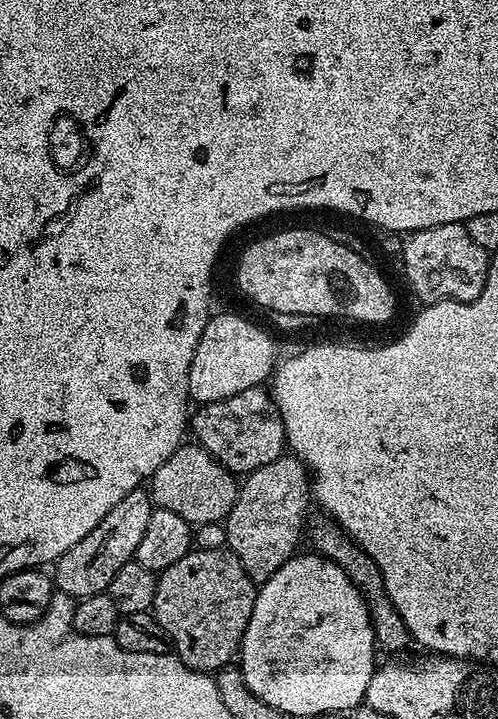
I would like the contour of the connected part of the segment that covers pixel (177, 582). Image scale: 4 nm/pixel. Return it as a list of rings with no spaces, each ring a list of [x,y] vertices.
[[[227,547],[199,548],[157,575],[150,611],[187,668],[215,674],[237,659],[254,610],[258,584],[242,570],[242,562]]]

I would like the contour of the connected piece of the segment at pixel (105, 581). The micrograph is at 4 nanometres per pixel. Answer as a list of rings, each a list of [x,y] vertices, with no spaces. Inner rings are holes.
[[[143,487],[135,488],[114,510],[82,538],[82,542],[74,542],[66,554],[62,554],[54,561],[54,584],[65,596],[79,598],[107,592],[114,574],[122,570],[122,566],[135,557],[138,542],[142,542],[142,534],[146,534],[146,522],[150,522],[150,514],[154,510],[151,495]]]

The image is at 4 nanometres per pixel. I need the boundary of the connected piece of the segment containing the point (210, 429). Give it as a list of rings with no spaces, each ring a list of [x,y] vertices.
[[[261,386],[242,390],[230,398],[201,404],[191,413],[190,432],[195,443],[205,448],[223,468],[233,474],[247,474],[285,455],[284,423],[271,391]]]

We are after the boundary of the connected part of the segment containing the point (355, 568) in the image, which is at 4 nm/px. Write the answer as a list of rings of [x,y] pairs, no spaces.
[[[335,523],[320,524],[316,528],[316,537],[313,538],[312,544],[319,555],[325,556],[328,560],[333,560],[339,568],[347,572],[348,577],[356,584],[356,588],[364,595],[368,601],[368,613],[372,619],[372,629],[376,639],[376,647],[381,653],[392,652],[388,654],[400,654],[407,644],[410,644],[410,637],[398,610],[390,602],[390,598],[384,589],[382,574],[378,566],[371,558],[356,545],[355,540],[348,537],[348,533]]]

